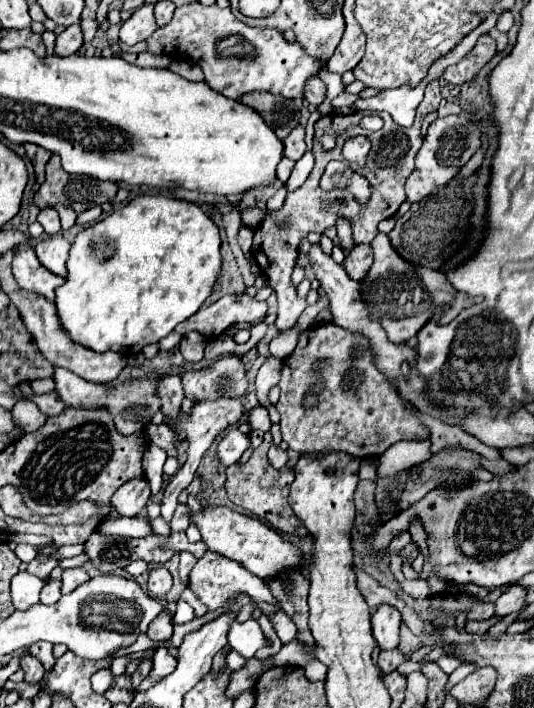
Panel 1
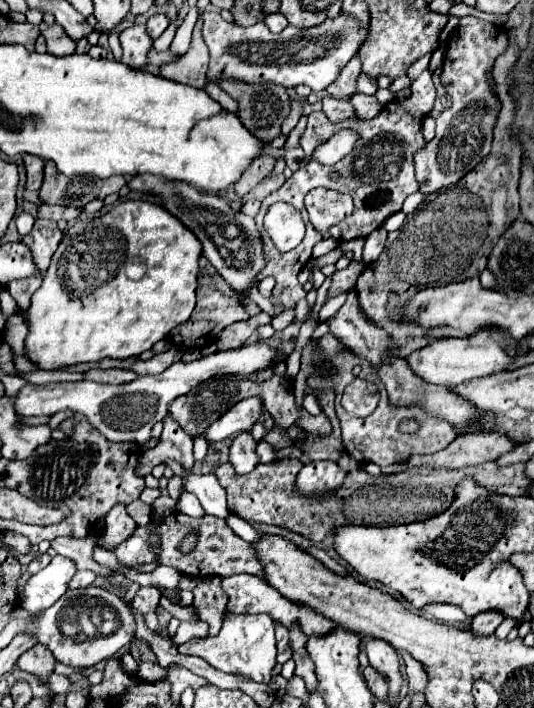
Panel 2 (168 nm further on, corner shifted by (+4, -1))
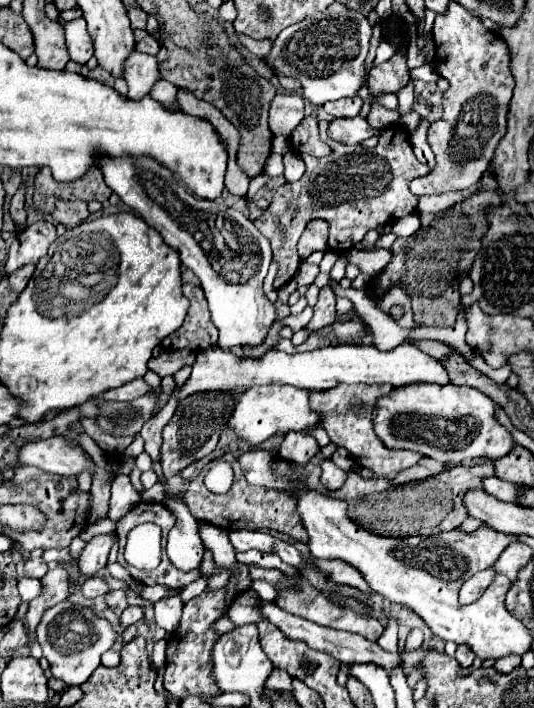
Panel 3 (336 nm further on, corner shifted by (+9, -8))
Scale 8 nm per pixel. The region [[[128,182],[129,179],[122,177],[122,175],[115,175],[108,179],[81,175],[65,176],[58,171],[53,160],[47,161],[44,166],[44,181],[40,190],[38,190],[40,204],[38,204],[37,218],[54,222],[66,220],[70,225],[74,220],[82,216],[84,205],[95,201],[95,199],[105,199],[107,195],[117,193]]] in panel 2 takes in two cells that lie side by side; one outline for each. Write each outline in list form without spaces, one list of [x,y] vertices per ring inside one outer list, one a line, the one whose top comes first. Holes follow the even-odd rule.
[[[53,160],[44,166],[44,181],[39,192],[40,204],[54,204],[83,208],[95,199],[105,199],[120,191],[129,179],[115,175],[108,179],[93,176],[65,176],[58,171]]]
[[[38,204],[38,207],[37,218],[42,220],[51,220],[54,222],[66,220],[70,225],[74,220],[82,216],[82,208],[54,204]]]

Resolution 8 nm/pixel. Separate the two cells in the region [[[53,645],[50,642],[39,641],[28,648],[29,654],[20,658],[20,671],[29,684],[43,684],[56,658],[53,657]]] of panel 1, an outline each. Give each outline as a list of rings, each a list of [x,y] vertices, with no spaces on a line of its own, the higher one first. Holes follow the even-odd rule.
[[[39,641],[38,643],[32,644],[28,648],[30,655],[40,659],[44,668],[44,677],[48,677],[48,673],[52,666],[55,665],[56,658],[53,657],[53,645],[50,642]]]
[[[27,654],[20,658],[19,662],[20,671],[24,673],[24,680],[29,684],[43,684],[44,677],[44,668],[40,659],[35,658],[34,656]]]

